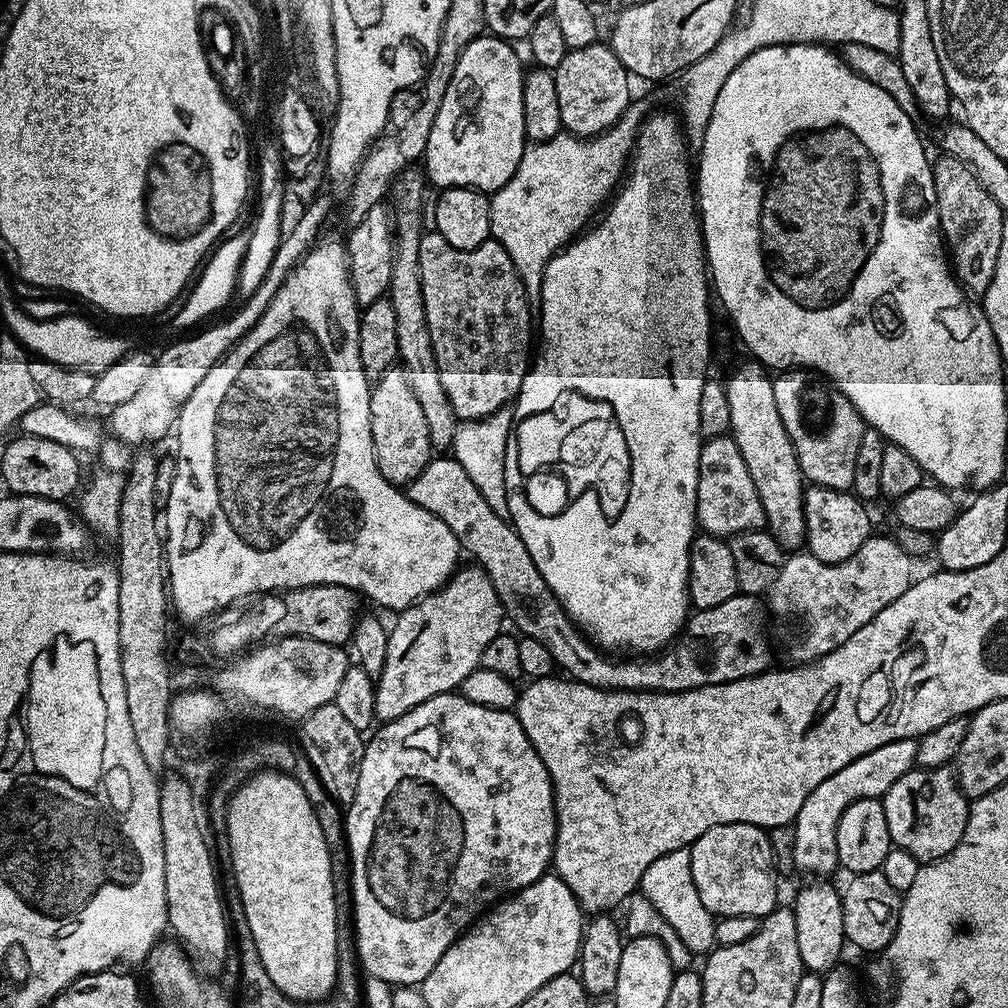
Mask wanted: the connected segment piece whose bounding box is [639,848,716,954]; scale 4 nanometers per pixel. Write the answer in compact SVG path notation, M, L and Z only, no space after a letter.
M688 848L662 854L662 858L650 862L646 874L640 879L639 891L657 908L660 916L677 932L693 954L707 954L712 951L716 944L716 920L710 910L703 906L698 890L695 889Z

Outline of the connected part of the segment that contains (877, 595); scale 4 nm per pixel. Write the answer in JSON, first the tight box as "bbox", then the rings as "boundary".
{"bbox":[766,535,914,662],"boundary":[[[891,535],[869,536],[868,541],[858,550],[858,554],[841,564],[827,564],[811,554],[796,555],[800,554],[792,554],[785,559],[778,578],[766,593],[766,604],[771,615],[773,612],[780,620],[788,620],[792,616],[793,622],[796,623],[796,656],[800,662],[819,660],[821,656],[830,654],[838,646],[842,646],[846,638],[854,634],[854,630],[862,630],[866,622],[870,622],[886,606],[890,606],[894,598],[902,595],[914,579],[913,557],[908,556],[906,550],[902,550],[902,546],[898,546],[898,542]]]}

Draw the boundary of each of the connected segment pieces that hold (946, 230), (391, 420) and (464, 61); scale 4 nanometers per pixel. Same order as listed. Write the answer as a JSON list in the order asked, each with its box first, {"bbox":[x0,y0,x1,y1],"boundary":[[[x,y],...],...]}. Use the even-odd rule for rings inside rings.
[{"bbox":[932,154,1006,298],"boundary":[[[940,154],[937,160],[935,157],[932,177],[936,187],[940,235],[950,253],[950,267],[965,293],[976,298],[983,297],[998,266],[998,250],[1002,250],[1002,226],[1006,222],[1006,213],[990,194],[986,194],[976,175],[958,162],[958,158],[947,154]]]},{"bbox":[370,366,434,486],"boundary":[[[393,366],[381,374],[371,385],[370,434],[374,438],[374,458],[382,478],[397,486],[408,486],[414,478],[428,468],[434,459],[434,449],[430,442],[430,430],[422,415],[422,406],[414,398],[410,378],[403,367]]]},{"bbox":[422,34,526,194],"boundary":[[[482,34],[477,40],[471,40],[466,50],[462,50],[454,66],[450,86],[446,86],[442,106],[438,106],[438,118],[434,118],[434,126],[430,126],[430,138],[422,157],[423,171],[431,183],[433,180],[437,184],[437,189],[475,188],[478,192],[491,194],[514,178],[514,170],[518,170],[518,162],[522,162],[526,147],[522,122],[522,90],[526,68],[520,65],[520,56],[512,48],[515,47],[507,40]]]}]

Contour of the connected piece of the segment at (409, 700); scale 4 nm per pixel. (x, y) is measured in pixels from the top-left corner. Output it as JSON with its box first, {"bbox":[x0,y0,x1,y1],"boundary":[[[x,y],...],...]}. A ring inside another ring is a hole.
{"bbox":[375,566,506,722],"boundary":[[[471,566],[472,568],[461,567],[459,570],[452,573],[448,582],[440,587],[436,592],[430,592],[427,596],[417,600],[416,603],[403,609],[399,613],[400,616],[396,620],[396,625],[391,625],[388,634],[388,645],[386,646],[386,666],[382,670],[382,674],[375,681],[376,683],[376,720],[387,722],[396,720],[402,714],[406,714],[410,710],[414,710],[414,706],[418,706],[422,702],[426,702],[430,698],[434,698],[443,692],[456,692],[460,687],[460,683],[472,673],[475,668],[480,667],[480,659],[482,658],[482,650],[486,650],[486,645],[494,642],[496,636],[501,635],[502,628],[500,623],[505,623],[506,613],[504,607],[500,605],[500,595],[494,590],[491,578],[484,573],[483,567]]]}

